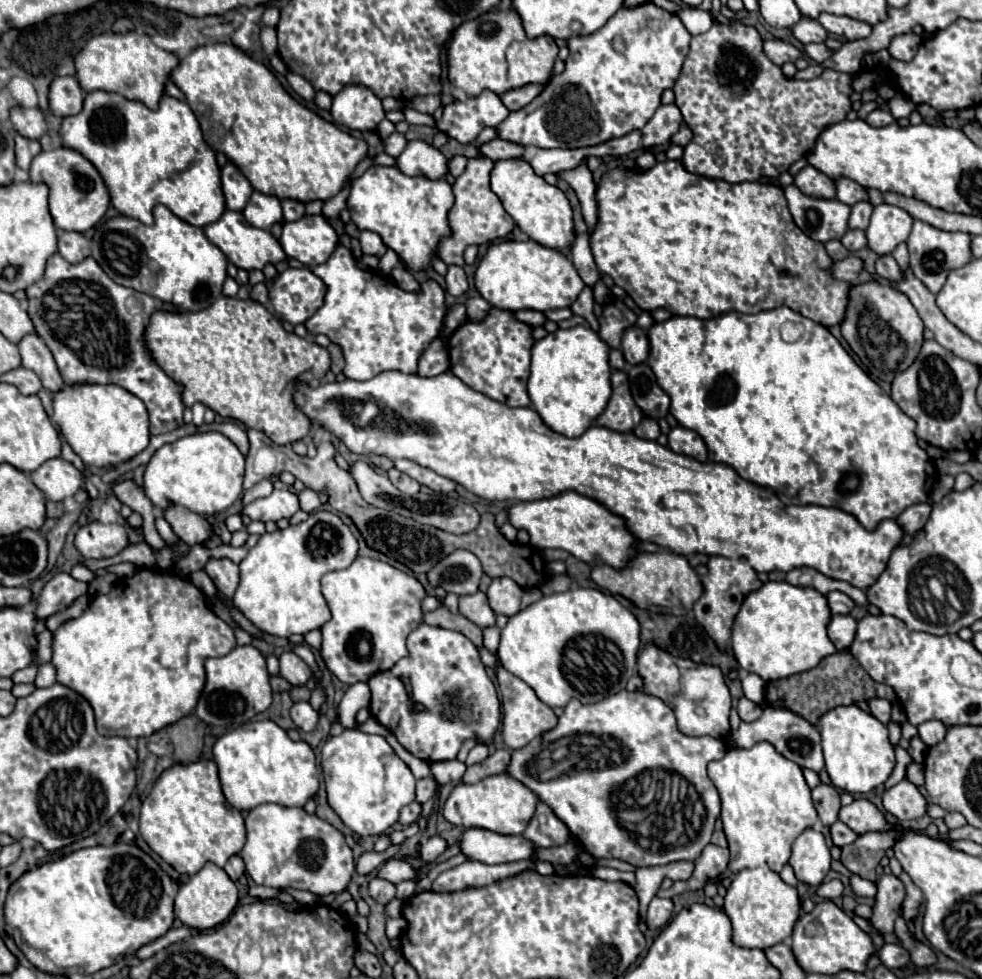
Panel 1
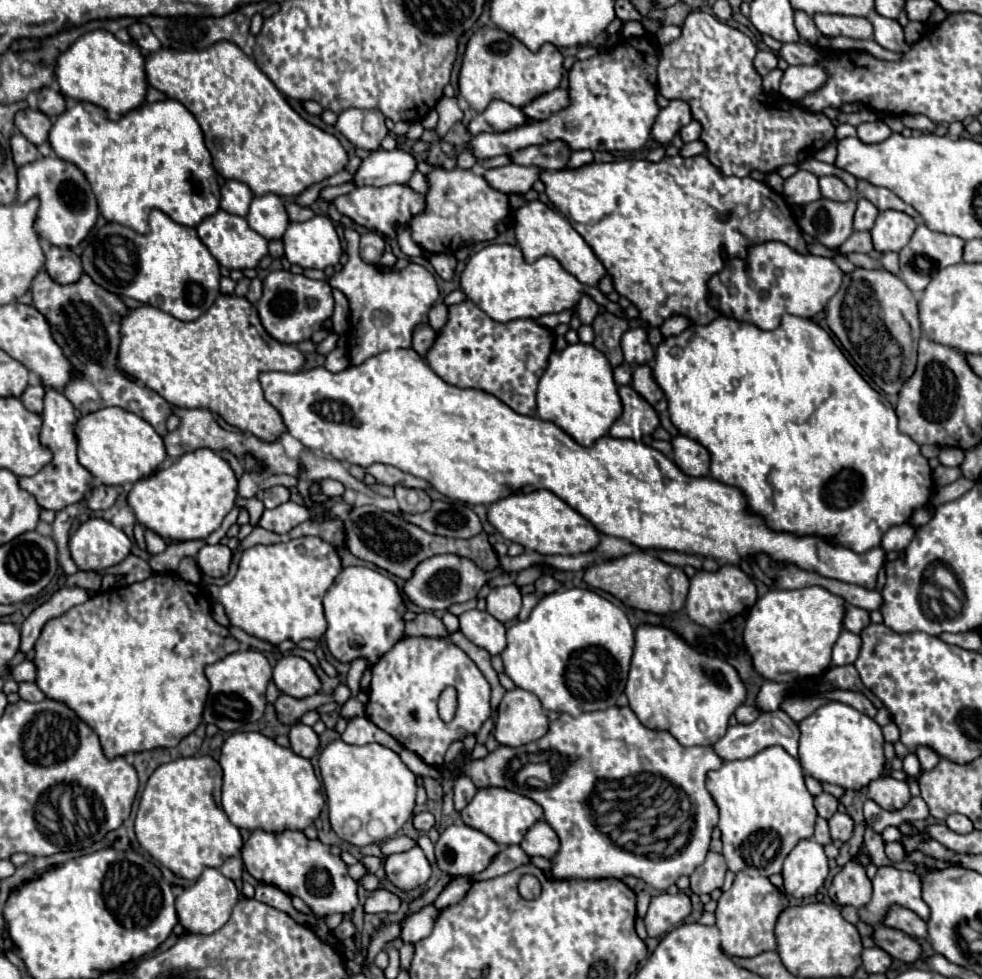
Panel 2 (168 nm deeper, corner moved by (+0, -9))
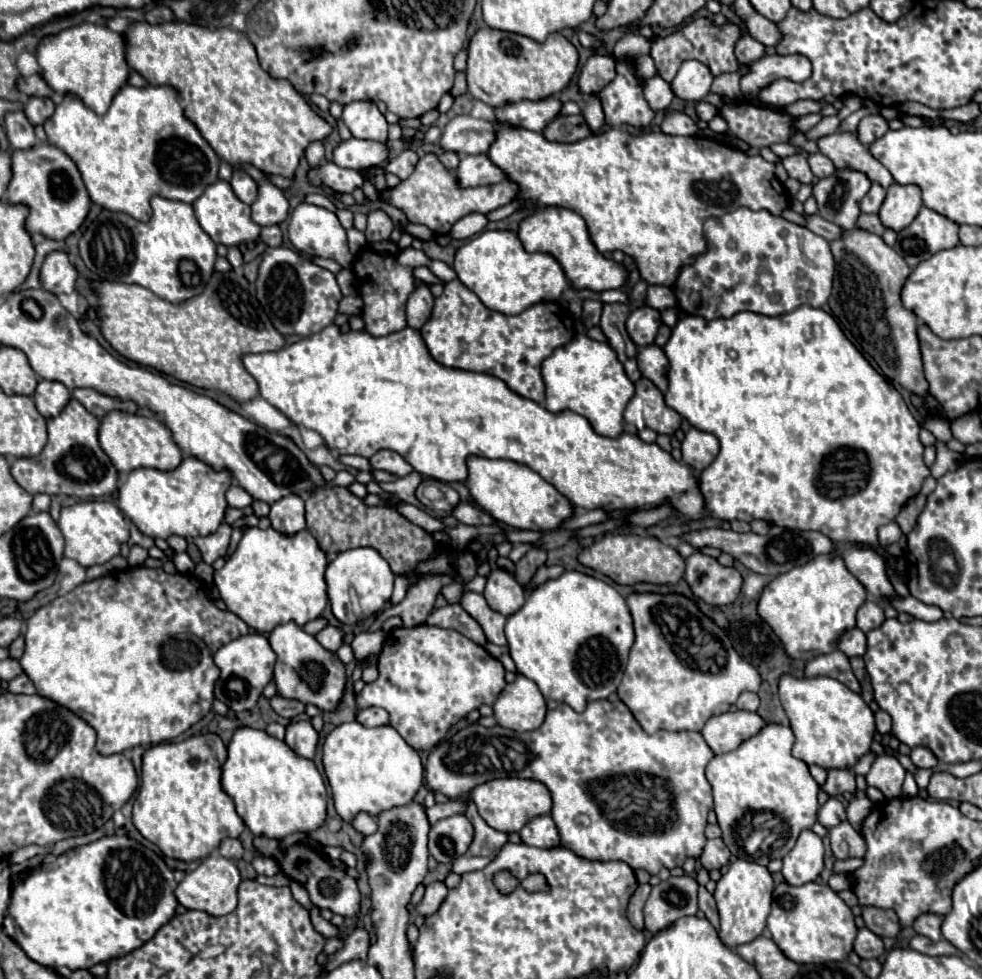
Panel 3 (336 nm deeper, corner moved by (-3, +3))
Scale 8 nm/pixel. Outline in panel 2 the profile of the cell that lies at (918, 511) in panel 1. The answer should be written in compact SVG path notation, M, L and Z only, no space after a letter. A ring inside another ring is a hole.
M902 523L898 527L892 527L890 531L886 531L886 535L882 537L882 543L880 547L884 549L884 553L890 553L890 551L902 551L908 547L908 543L912 541L914 537L914 527L910 527L908 523Z

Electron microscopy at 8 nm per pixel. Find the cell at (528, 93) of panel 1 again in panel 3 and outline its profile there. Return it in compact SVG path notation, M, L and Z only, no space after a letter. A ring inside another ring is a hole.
M591 55L587 65L579 73L579 93L581 95L591 95L601 91L609 81L613 79L613 59L603 57L603 55Z

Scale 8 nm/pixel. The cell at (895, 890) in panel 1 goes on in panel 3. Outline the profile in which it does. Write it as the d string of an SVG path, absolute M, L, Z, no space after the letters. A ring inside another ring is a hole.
M923 913L915 919L913 923L913 929L919 933L919 935L925 935L933 941L939 941L941 939L941 915L935 915L935 913Z

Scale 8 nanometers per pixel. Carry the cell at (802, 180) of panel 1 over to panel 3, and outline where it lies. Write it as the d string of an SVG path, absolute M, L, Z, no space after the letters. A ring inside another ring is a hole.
M791 155L791 157L785 157L781 163L783 163L785 171L789 173L789 177L797 179L799 183L811 183L813 181L813 171L807 163L807 155Z

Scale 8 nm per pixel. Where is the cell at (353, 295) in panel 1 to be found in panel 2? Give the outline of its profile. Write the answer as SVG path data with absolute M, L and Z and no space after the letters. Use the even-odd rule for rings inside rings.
M344 229L344 239L348 245L348 263L342 271L334 273L330 279L330 285L340 289L348 301L350 311L354 313L354 319L350 319L350 363L360 365L368 357L374 357L388 349L406 349L412 345L412 333L418 323L428 321L426 315L434 301L438 299L438 287L434 275L424 269L418 263L410 263L408 267L400 271L380 271L374 265L368 265L358 255L358 239L360 235L354 229ZM372 311L382 311L388 315L388 319L364 319Z

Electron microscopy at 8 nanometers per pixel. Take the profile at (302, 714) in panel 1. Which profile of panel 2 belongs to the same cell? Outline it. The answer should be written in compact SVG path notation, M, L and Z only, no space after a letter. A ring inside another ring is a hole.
M294 723L288 733L288 739L290 739L290 749L296 755L302 755L306 759L314 757L316 749L318 749L318 735L314 733L312 727L302 725L302 723Z

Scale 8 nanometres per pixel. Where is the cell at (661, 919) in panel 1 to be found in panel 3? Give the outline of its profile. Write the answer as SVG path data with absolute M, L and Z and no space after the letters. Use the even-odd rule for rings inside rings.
M689 875L669 877L651 889L645 903L645 927L657 933L685 915L697 913L697 881Z

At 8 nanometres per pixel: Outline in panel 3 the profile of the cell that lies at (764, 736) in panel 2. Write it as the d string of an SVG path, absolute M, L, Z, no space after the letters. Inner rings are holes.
M735 711L709 719L701 735L705 737L707 745L719 755L735 751L743 741L757 735L763 727L765 721L761 715L749 711Z

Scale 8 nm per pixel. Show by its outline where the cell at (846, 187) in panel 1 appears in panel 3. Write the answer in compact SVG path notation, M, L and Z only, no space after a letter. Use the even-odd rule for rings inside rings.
M821 153L809 155L809 165L811 165L811 171L815 173L815 177L819 177L819 179L829 177L829 175L833 175L837 171L835 165L833 165L833 161L829 157L821 155Z

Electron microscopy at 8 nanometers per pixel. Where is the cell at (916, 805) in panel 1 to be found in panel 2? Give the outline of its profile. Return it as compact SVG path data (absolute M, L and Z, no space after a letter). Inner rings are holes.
M886 775L874 779L874 783L866 787L866 791L868 799L876 801L882 809L902 809L910 801L908 783Z

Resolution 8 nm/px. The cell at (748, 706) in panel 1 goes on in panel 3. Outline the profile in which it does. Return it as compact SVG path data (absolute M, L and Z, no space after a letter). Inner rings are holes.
M741 693L741 697L737 699L737 709L745 709L745 711L757 711L759 707L759 697L757 693Z

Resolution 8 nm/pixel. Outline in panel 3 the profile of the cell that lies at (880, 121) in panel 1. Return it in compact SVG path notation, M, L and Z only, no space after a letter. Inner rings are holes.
M865 115L861 119L861 123L857 125L855 135L863 145L869 145L875 139L879 139L881 135L885 135L887 131L889 131L889 123L887 123L885 117L881 117L881 115Z

